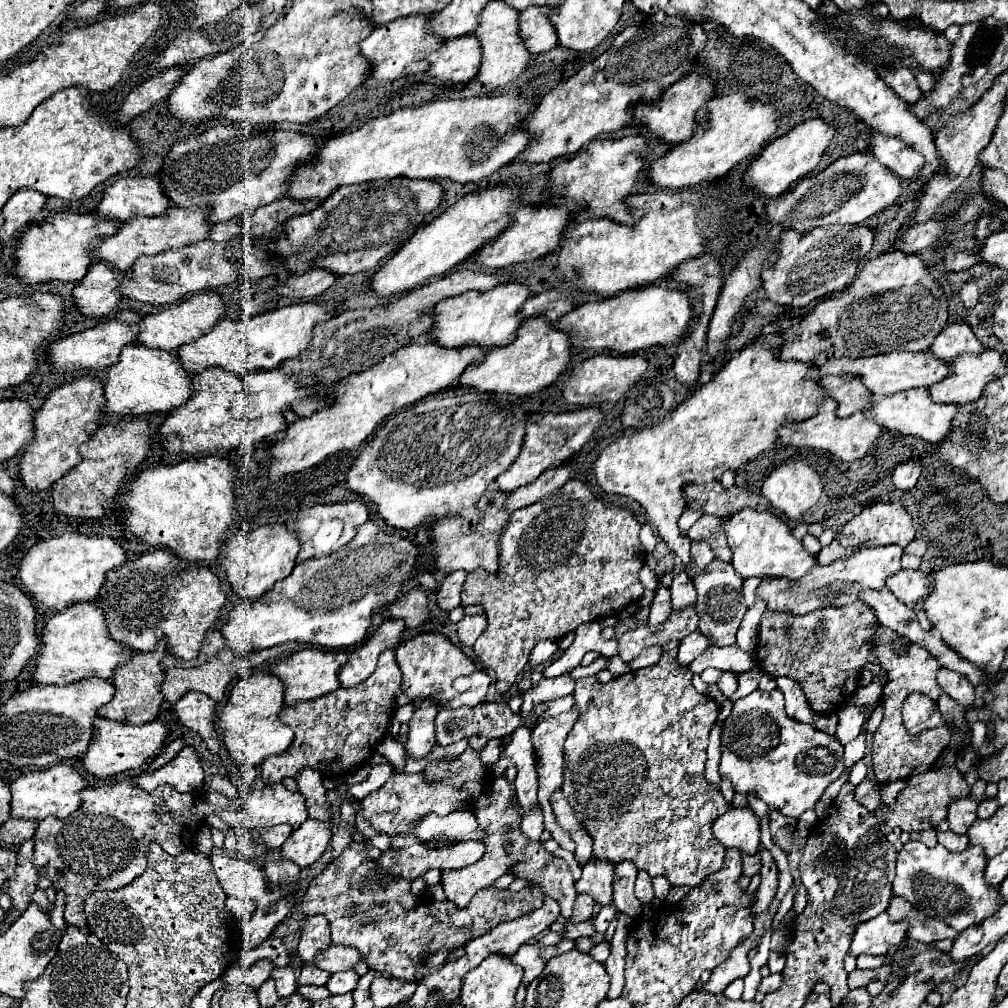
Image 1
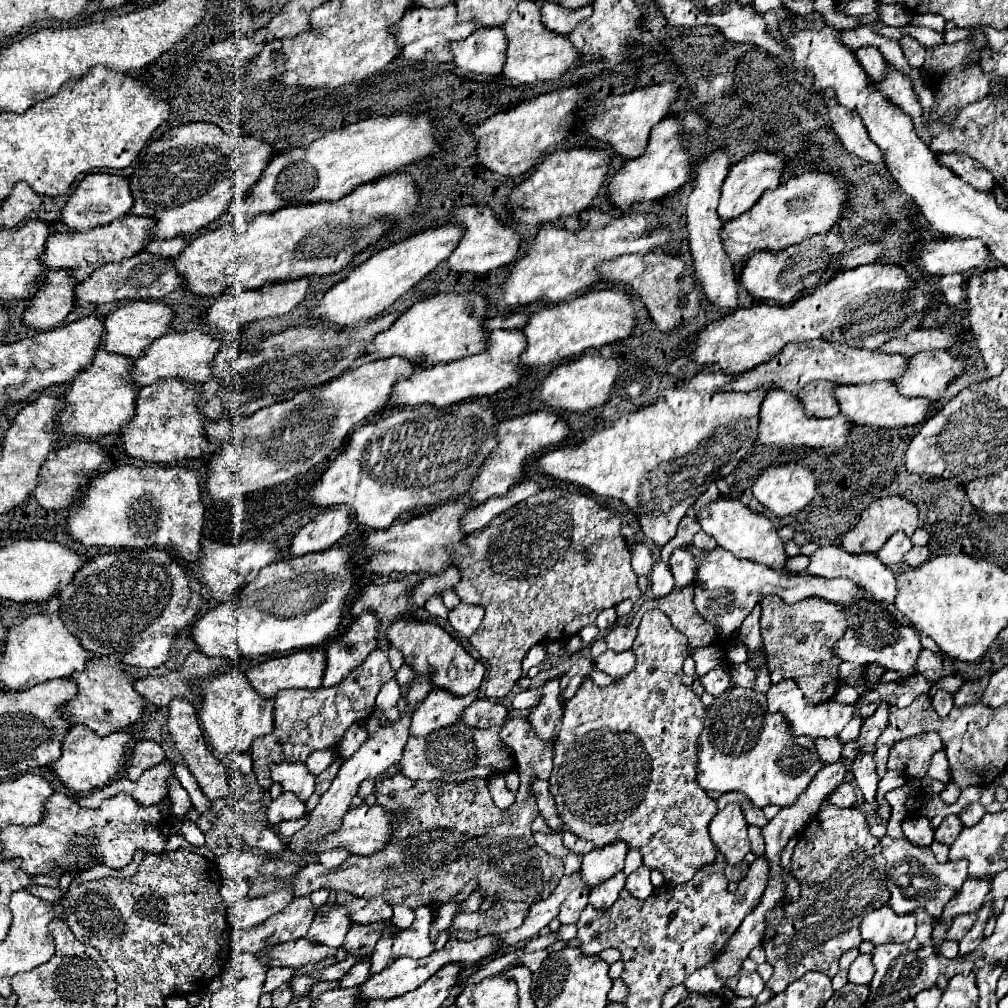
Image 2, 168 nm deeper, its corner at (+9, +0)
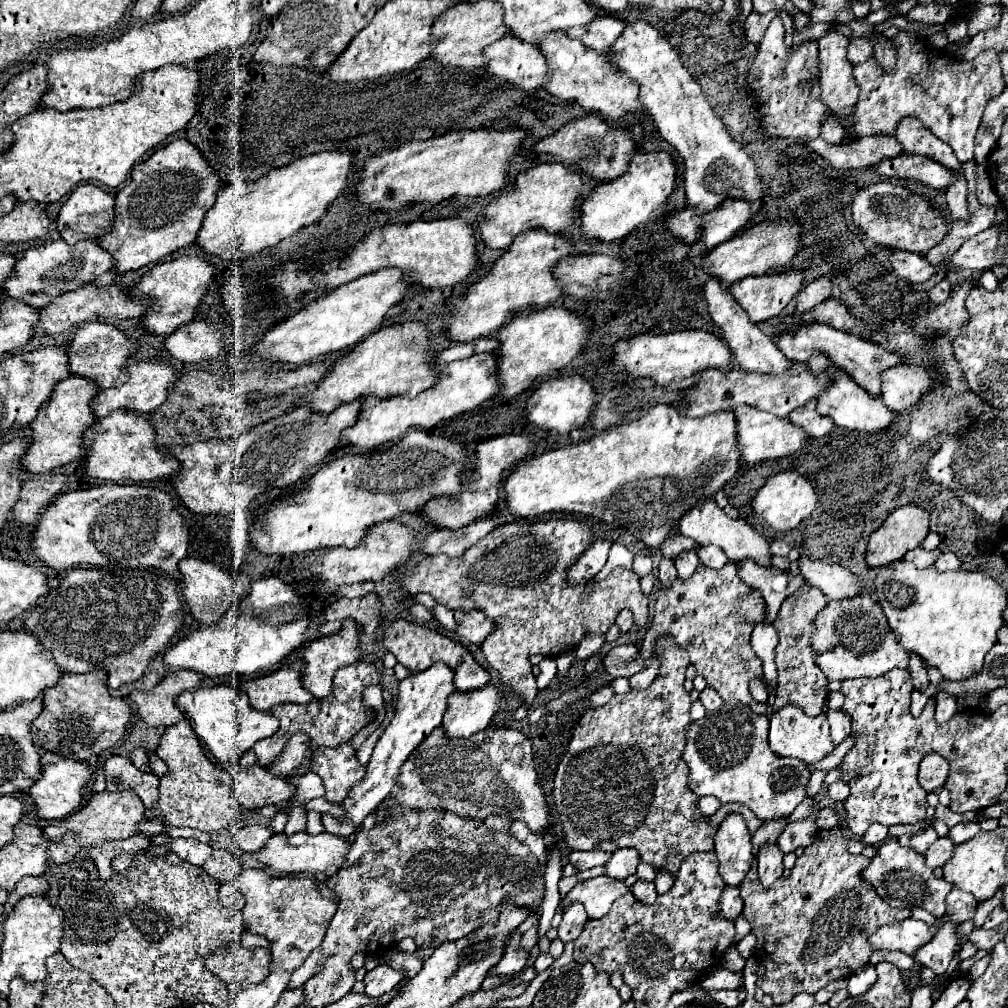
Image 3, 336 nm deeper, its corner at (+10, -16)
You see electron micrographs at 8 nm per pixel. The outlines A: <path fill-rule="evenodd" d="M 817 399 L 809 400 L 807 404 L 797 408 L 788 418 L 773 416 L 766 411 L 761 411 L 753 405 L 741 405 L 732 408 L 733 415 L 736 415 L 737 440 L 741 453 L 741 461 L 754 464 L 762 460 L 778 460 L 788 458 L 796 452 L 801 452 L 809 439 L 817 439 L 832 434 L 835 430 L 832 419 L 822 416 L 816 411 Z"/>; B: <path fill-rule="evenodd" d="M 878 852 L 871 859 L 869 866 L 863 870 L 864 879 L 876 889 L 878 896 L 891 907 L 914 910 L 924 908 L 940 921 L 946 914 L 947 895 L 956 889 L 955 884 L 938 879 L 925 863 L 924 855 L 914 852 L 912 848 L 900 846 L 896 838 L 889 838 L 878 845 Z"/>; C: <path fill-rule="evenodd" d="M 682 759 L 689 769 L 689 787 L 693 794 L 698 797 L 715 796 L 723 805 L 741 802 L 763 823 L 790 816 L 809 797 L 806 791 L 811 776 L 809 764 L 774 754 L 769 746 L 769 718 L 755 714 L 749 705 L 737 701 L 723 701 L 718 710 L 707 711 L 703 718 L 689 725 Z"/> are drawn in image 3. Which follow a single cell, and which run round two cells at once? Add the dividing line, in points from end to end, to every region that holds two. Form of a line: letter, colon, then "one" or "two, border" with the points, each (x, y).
A: two, border (787, 419), (798, 425), (810, 437)
B: one
C: one

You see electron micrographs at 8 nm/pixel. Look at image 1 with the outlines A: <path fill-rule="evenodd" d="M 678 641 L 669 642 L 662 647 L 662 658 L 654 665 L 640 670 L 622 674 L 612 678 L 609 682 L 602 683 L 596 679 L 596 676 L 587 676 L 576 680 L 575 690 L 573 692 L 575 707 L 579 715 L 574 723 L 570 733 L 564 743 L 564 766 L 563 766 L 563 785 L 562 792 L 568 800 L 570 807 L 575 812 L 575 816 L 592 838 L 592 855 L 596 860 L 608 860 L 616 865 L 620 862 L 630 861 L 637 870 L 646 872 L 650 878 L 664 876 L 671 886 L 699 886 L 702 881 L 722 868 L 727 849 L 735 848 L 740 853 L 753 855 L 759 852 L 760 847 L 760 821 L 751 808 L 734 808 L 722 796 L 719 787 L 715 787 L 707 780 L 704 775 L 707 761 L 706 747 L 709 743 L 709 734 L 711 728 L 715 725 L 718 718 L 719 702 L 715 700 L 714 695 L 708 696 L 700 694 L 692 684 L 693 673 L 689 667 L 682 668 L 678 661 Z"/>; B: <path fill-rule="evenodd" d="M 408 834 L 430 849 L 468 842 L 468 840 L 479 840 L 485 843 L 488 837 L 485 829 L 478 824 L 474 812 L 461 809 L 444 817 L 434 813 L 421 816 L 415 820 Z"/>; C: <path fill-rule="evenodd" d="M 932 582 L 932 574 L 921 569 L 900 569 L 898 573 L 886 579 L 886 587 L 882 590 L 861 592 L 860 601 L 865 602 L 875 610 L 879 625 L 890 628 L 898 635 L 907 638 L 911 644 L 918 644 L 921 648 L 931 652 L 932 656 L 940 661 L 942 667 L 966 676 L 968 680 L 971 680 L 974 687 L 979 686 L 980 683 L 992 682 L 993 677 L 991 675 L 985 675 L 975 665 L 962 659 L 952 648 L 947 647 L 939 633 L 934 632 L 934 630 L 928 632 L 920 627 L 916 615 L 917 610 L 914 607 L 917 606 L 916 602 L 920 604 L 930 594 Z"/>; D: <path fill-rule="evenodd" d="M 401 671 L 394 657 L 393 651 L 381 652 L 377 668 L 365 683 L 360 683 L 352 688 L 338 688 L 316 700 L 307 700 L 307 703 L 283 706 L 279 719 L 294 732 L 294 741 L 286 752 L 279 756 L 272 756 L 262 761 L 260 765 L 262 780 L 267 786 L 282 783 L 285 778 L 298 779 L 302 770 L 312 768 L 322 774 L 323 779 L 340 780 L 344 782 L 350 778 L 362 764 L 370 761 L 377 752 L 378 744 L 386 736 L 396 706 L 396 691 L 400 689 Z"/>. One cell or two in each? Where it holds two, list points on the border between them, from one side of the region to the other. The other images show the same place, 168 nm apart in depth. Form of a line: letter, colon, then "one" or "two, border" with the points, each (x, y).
A: two, border (731, 807), (722, 813), (711, 826), (711, 832), (726, 849)
B: one
C: two, border (886, 587), (900, 601), (913, 607)
D: one

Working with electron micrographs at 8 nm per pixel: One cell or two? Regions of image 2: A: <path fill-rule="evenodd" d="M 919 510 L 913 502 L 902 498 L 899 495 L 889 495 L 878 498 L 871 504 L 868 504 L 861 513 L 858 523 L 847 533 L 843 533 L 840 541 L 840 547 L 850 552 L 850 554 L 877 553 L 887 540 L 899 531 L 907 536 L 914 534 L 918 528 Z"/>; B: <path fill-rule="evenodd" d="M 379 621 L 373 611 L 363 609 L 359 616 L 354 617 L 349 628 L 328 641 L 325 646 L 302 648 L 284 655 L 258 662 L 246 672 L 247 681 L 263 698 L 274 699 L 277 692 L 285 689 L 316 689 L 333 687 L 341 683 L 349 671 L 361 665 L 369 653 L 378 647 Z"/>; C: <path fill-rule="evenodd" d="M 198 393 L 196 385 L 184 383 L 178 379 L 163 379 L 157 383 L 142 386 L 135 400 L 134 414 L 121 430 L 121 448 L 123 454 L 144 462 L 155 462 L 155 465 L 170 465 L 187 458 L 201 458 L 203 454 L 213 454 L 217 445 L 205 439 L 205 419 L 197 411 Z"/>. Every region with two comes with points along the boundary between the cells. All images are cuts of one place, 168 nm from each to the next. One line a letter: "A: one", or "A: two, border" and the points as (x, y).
A: one
B: two, border (325, 646), (324, 666), (322, 686)
C: one

